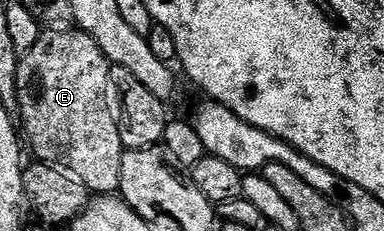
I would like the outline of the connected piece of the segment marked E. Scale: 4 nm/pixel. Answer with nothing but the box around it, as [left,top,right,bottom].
[16,29,124,197]

